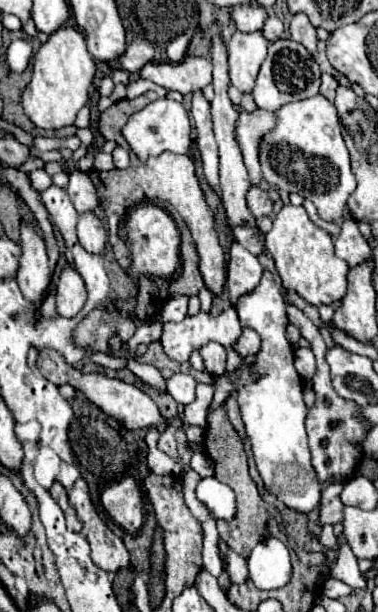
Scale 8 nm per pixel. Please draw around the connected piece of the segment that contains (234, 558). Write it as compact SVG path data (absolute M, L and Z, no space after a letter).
M219 540L219 556L225 564L225 572L229 574L229 580L231 582L245 582L249 578L249 572L247 572L247 560L241 558L237 552L233 552L223 540Z

